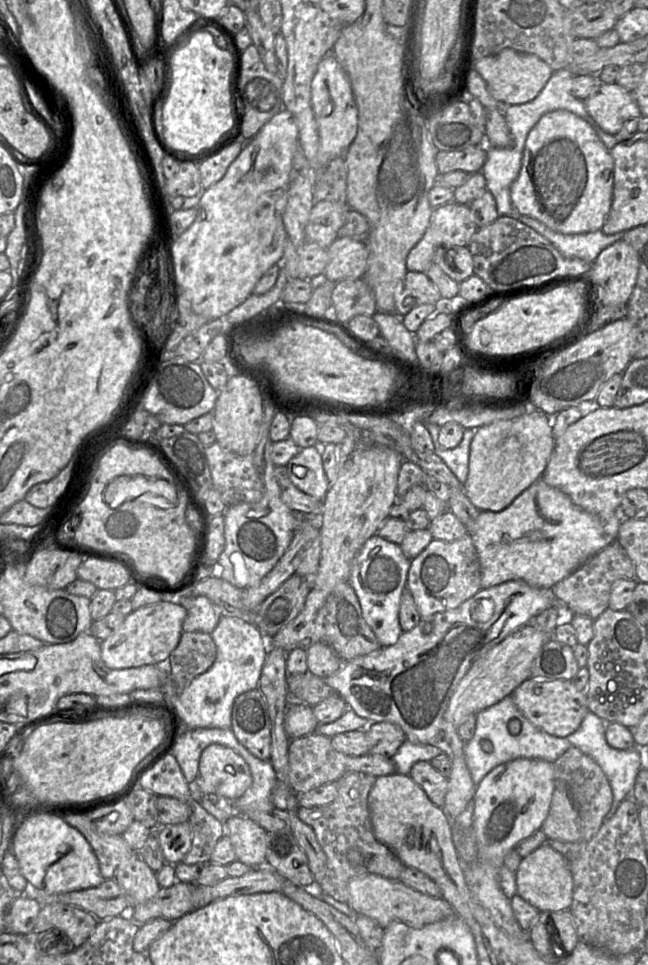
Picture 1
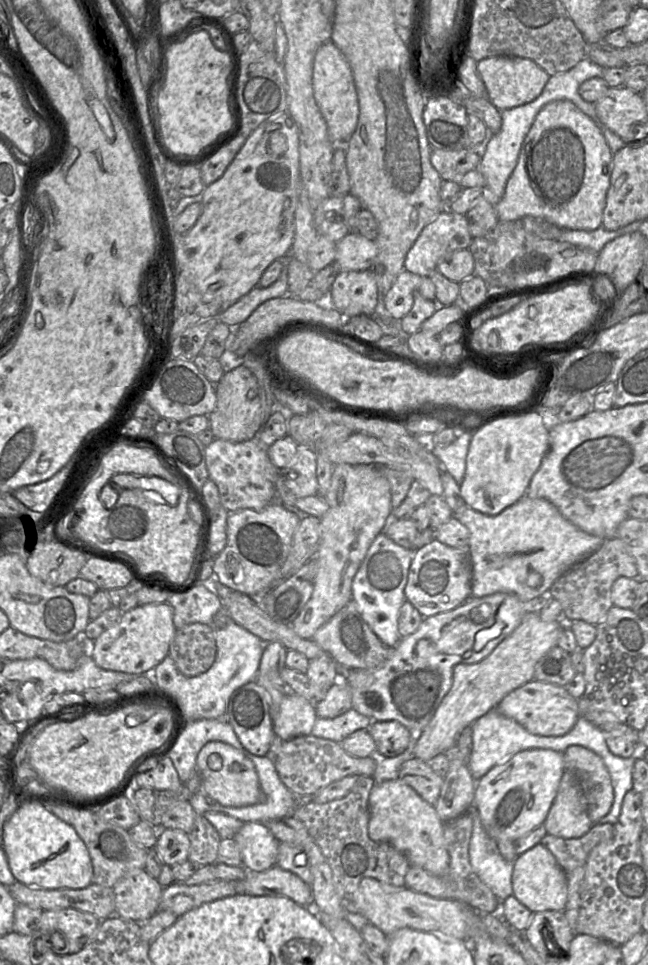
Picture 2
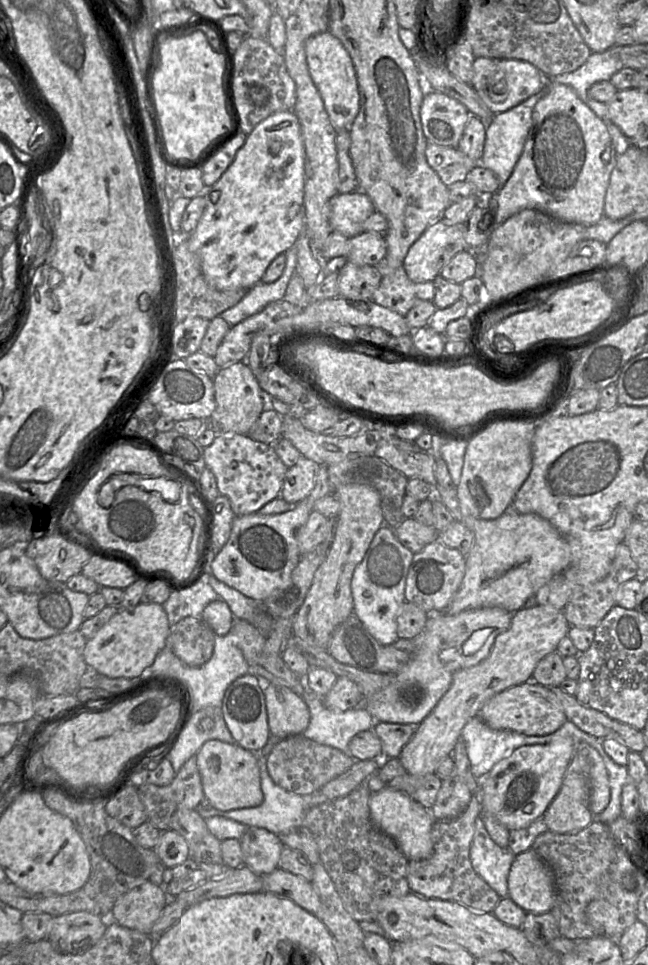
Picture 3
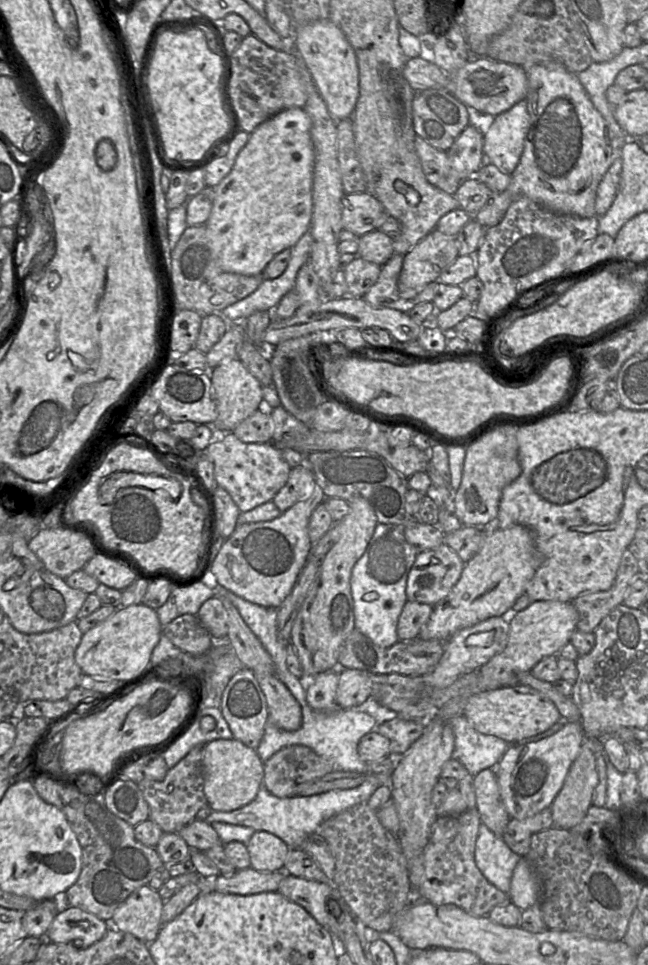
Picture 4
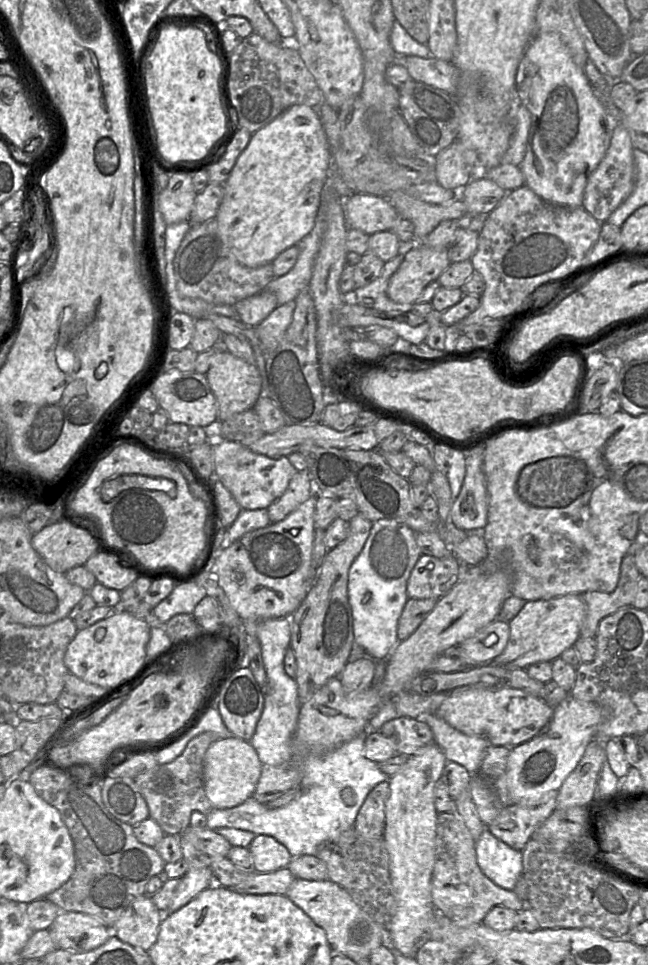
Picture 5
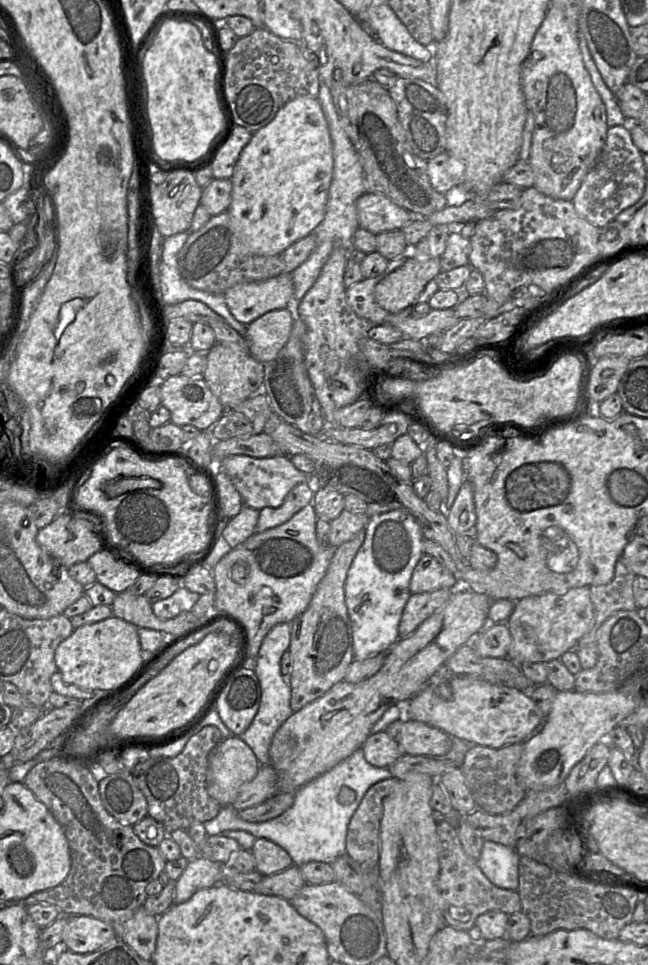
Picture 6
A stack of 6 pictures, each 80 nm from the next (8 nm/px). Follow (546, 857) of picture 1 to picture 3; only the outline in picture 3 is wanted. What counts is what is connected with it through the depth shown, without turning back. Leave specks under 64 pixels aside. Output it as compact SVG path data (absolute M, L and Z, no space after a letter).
M533 849L515 856L508 877L508 894L527 913L546 913L554 907L553 873Z

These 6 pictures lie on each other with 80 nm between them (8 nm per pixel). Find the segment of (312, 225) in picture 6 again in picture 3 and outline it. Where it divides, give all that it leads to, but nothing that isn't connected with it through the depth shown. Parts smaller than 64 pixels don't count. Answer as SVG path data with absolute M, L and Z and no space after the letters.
M293 111L277 112L261 121L247 136L244 145L237 151L231 165L216 183L204 190L203 196L205 198L205 208L196 228L188 236L189 250L199 258L202 273L211 286L218 290L232 290L238 288L250 289L255 284L261 282L266 269L278 254L285 253L294 246L298 236L305 228L304 146L299 120L295 113Z

